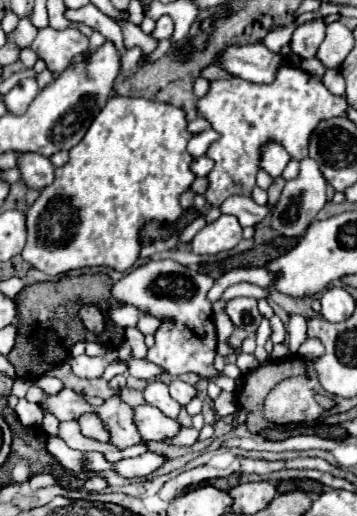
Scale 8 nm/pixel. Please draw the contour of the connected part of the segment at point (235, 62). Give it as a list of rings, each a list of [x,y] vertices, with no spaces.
[[[230,44],[216,58],[214,64],[232,76],[256,84],[268,84],[274,80],[278,64],[284,62],[280,52],[270,52],[264,44]]]

